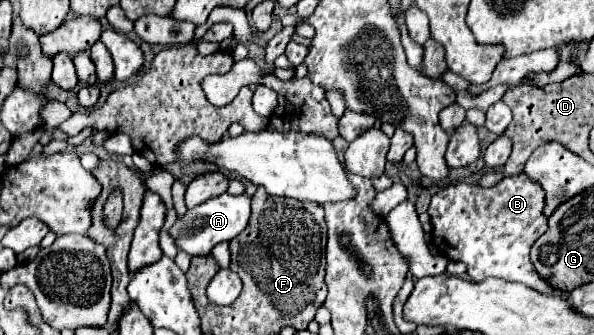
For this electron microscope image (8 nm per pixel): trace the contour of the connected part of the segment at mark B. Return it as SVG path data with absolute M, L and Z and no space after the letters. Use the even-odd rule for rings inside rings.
M524 172L518 176L506 176L490 188L468 186L462 182L440 190L432 196L428 206L432 244L438 246L438 252L448 260L464 262L466 274L472 282L482 282L494 276L510 282L522 282L536 292L560 296L564 292L550 288L550 284L540 280L528 258L532 244L548 228L542 212L542 200L542 188L538 188L538 184L534 184L534 180L530 180Z

